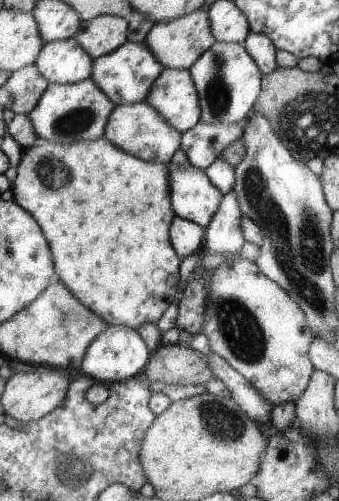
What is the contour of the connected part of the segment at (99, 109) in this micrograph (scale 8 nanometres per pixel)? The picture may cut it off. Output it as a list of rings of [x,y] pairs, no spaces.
[[[88,78],[76,83],[51,84],[40,99],[39,105],[32,110],[30,118],[40,136],[40,141],[52,140],[58,144],[68,144],[68,142],[96,140],[103,135],[108,117],[115,105],[95,82]]]

